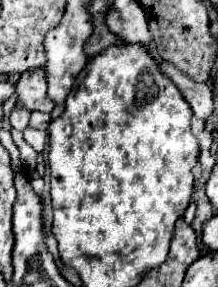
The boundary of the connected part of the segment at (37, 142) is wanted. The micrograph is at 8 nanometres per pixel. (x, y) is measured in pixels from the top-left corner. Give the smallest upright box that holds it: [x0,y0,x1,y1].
[24,127,48,153]

